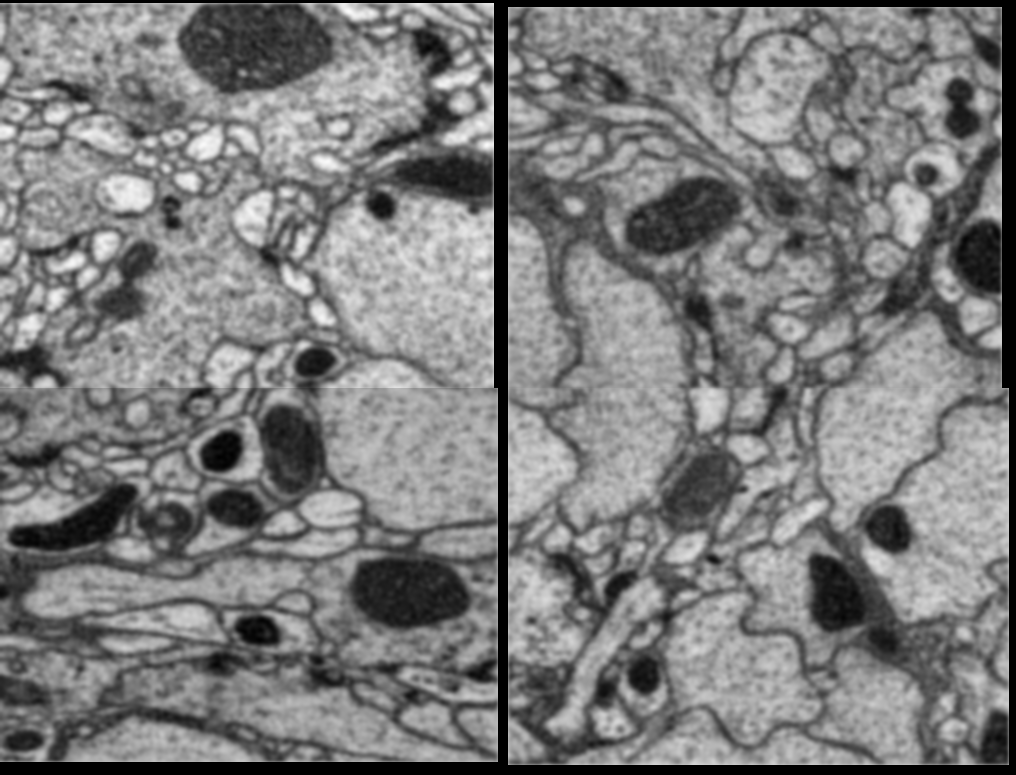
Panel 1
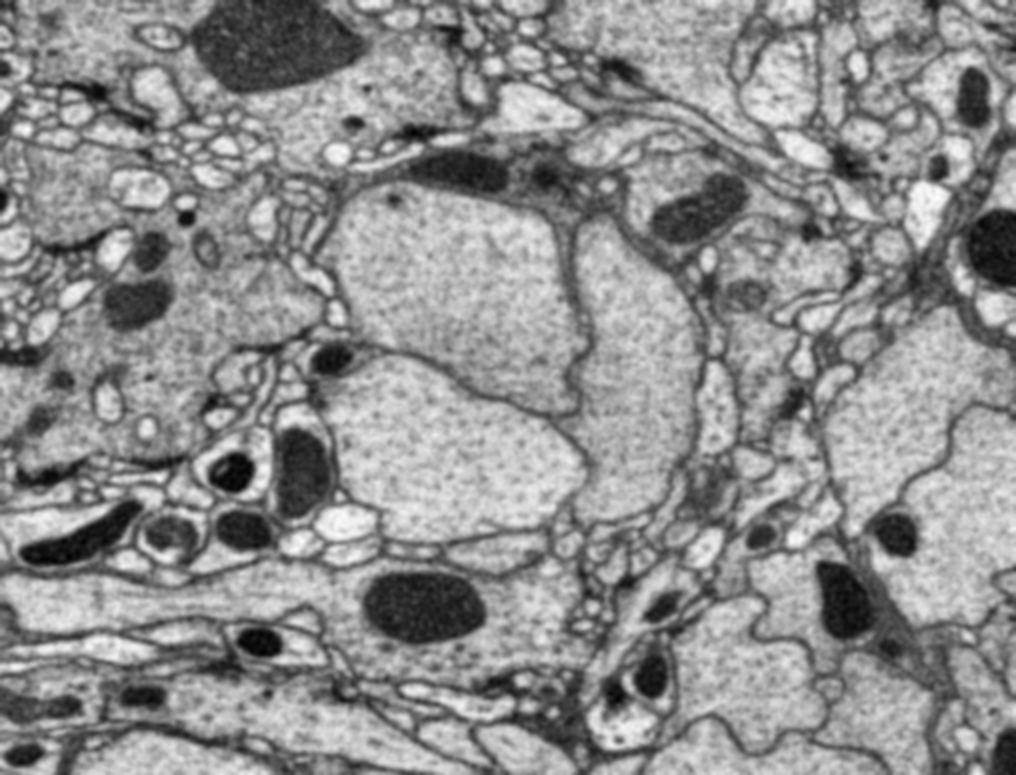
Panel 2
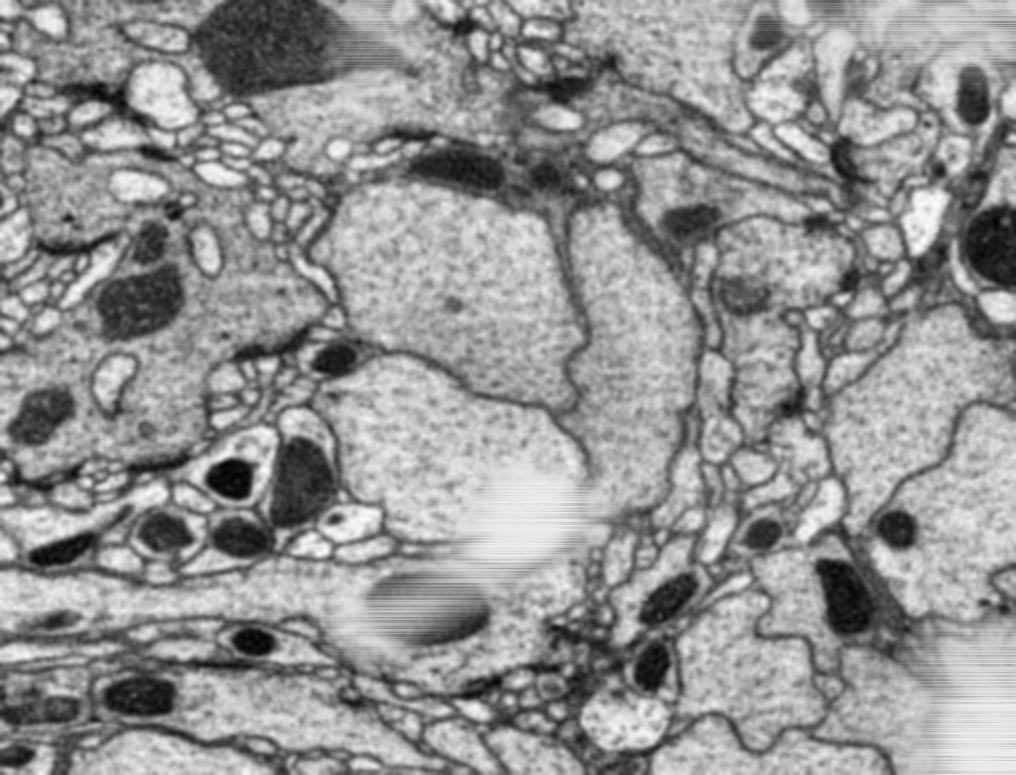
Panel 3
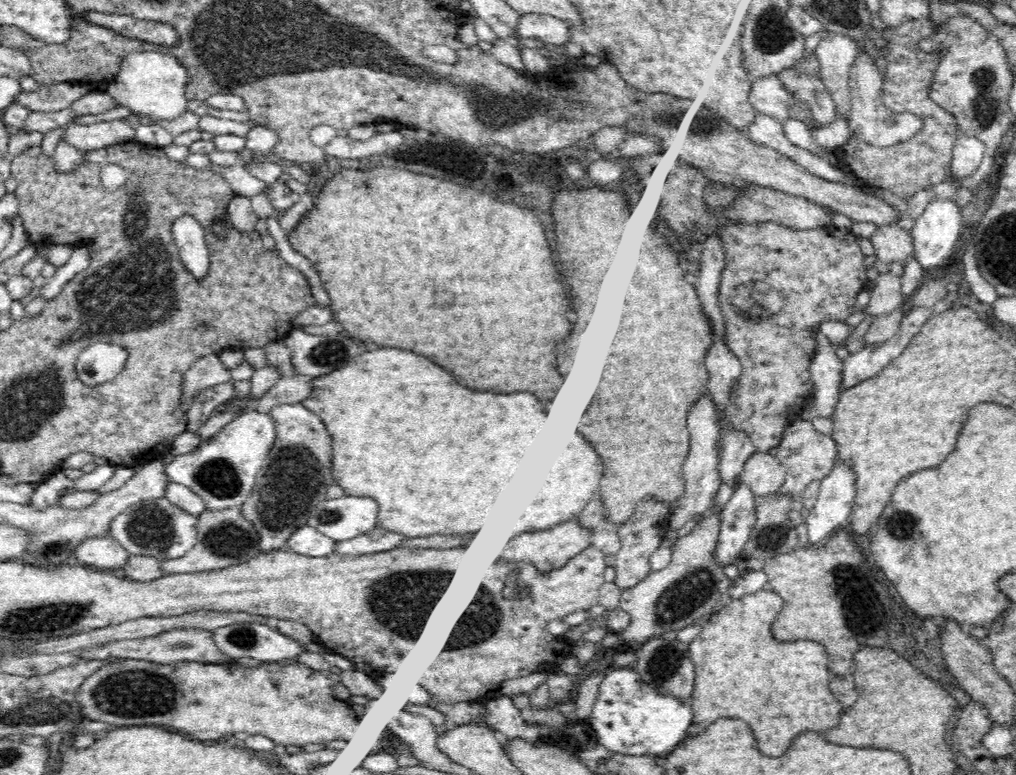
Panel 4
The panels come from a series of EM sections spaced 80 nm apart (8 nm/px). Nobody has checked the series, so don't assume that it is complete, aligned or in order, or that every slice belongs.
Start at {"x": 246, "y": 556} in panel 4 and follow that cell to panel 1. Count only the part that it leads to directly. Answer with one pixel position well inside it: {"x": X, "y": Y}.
{"x": 232, "y": 513}

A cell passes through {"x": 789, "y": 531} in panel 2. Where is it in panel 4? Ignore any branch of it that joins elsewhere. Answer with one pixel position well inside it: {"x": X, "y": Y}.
{"x": 838, "y": 492}

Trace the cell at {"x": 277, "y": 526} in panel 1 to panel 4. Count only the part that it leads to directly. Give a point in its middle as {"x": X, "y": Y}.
{"x": 307, "y": 541}

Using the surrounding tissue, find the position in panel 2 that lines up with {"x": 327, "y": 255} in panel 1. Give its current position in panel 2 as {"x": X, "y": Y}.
{"x": 341, "y": 252}

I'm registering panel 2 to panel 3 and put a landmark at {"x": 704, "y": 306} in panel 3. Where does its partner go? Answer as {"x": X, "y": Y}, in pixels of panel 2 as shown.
{"x": 704, "y": 306}

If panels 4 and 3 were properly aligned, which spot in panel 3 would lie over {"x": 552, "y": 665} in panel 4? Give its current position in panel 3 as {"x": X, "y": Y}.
{"x": 542, "y": 660}

